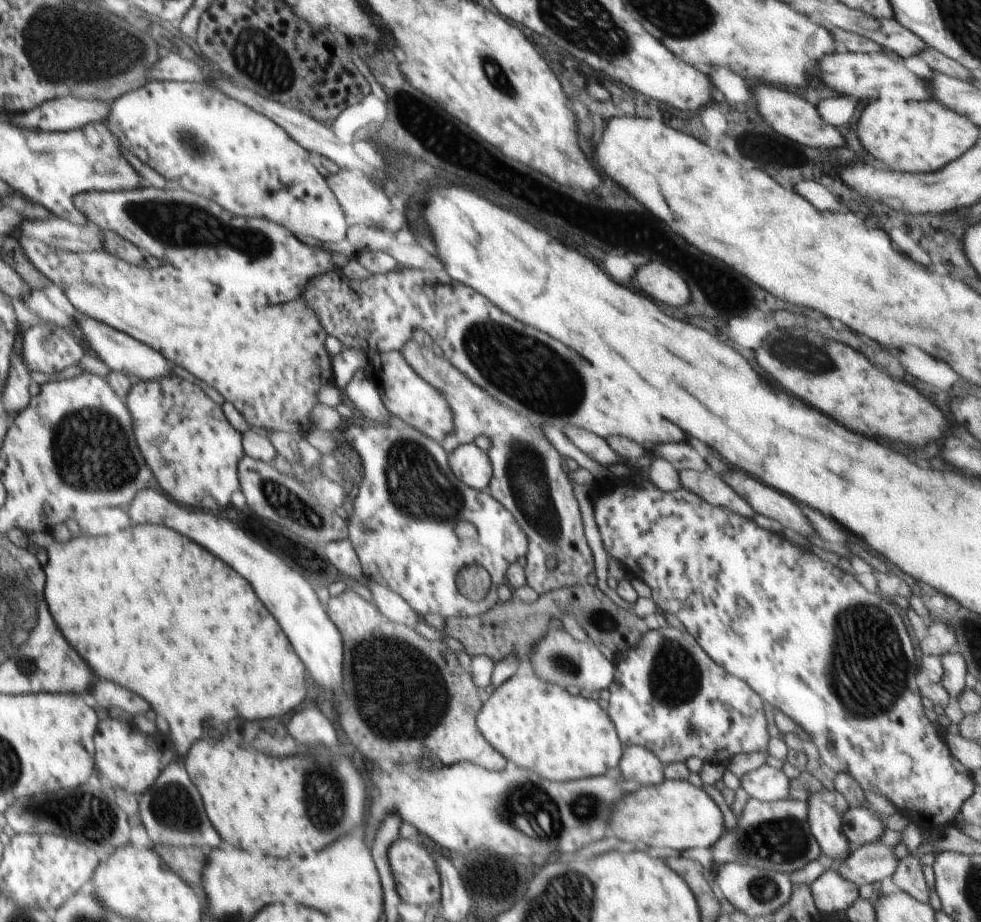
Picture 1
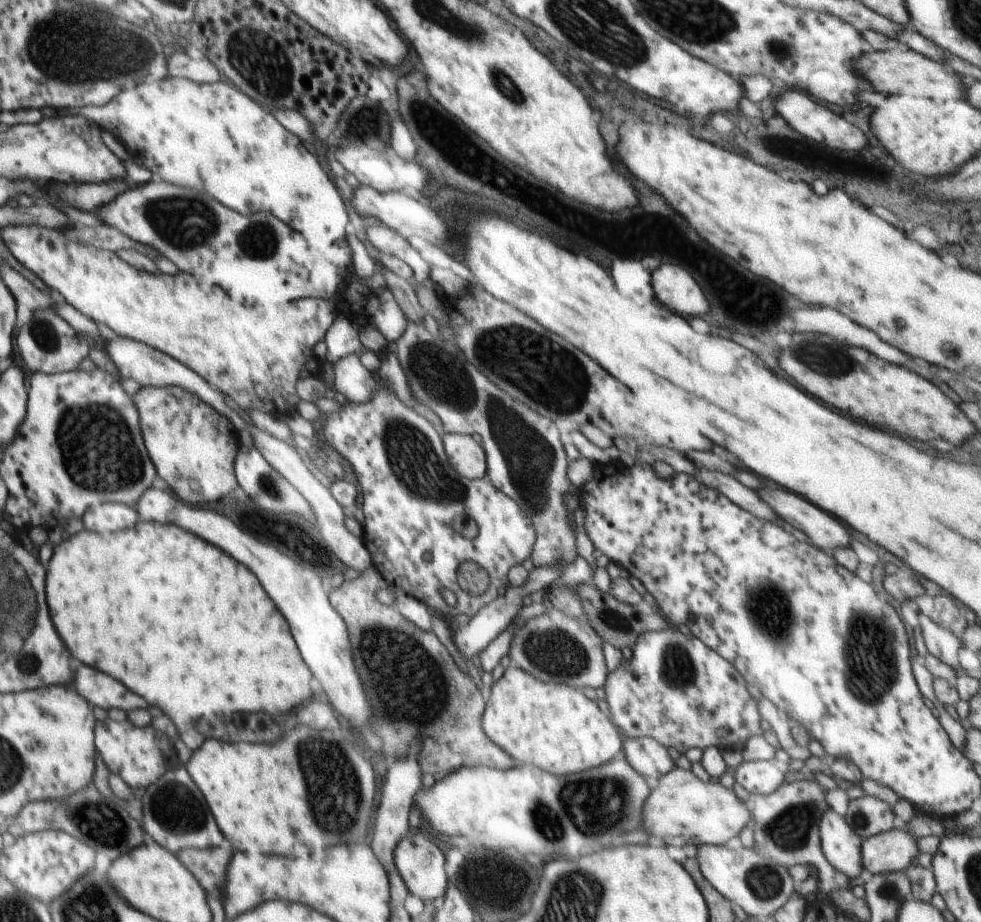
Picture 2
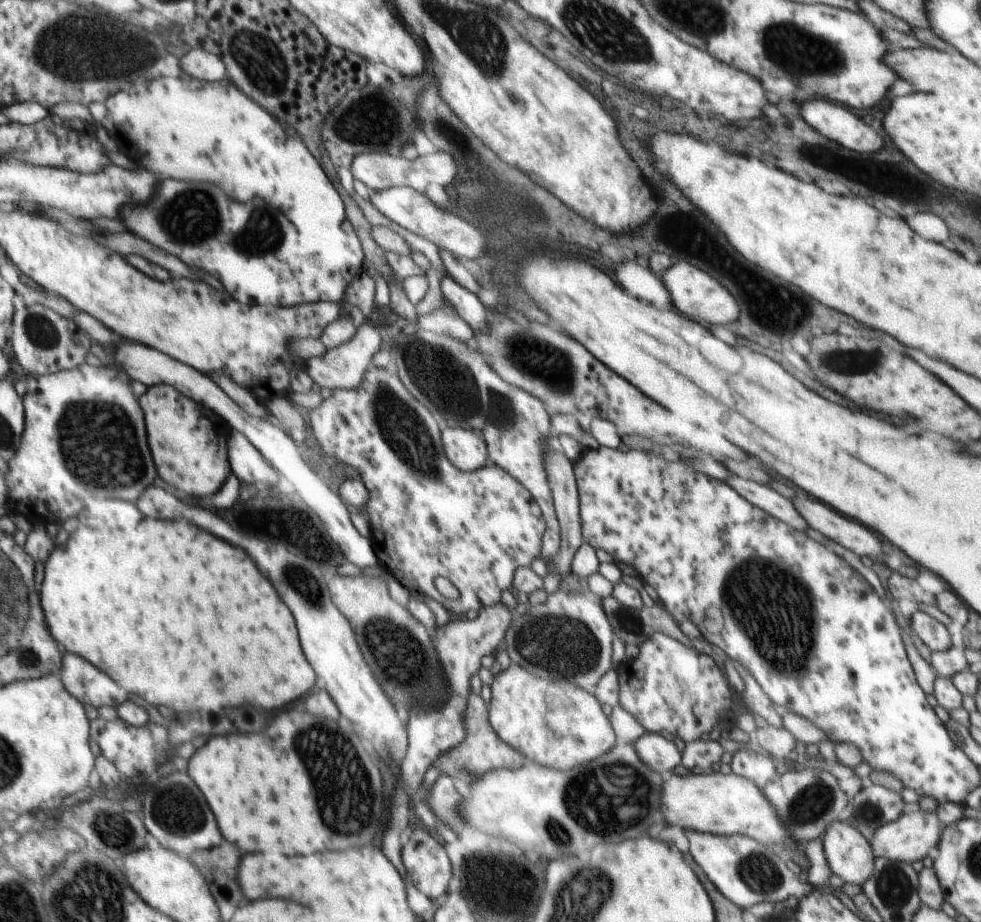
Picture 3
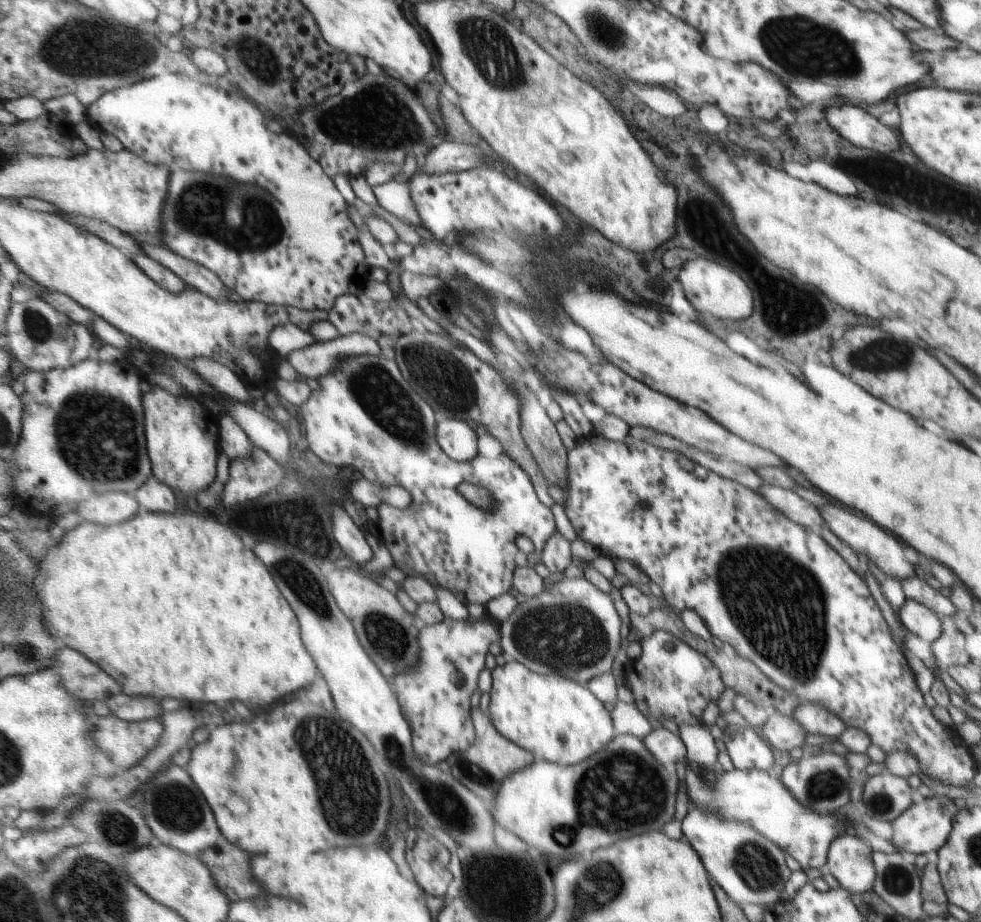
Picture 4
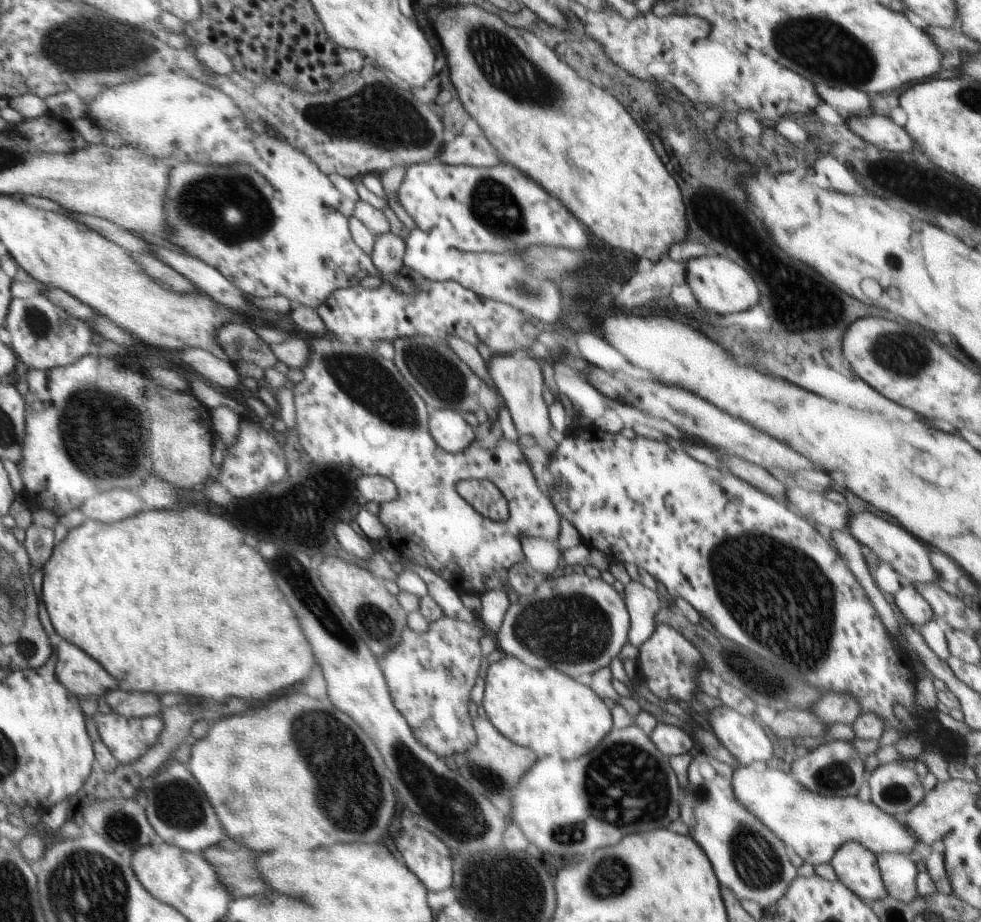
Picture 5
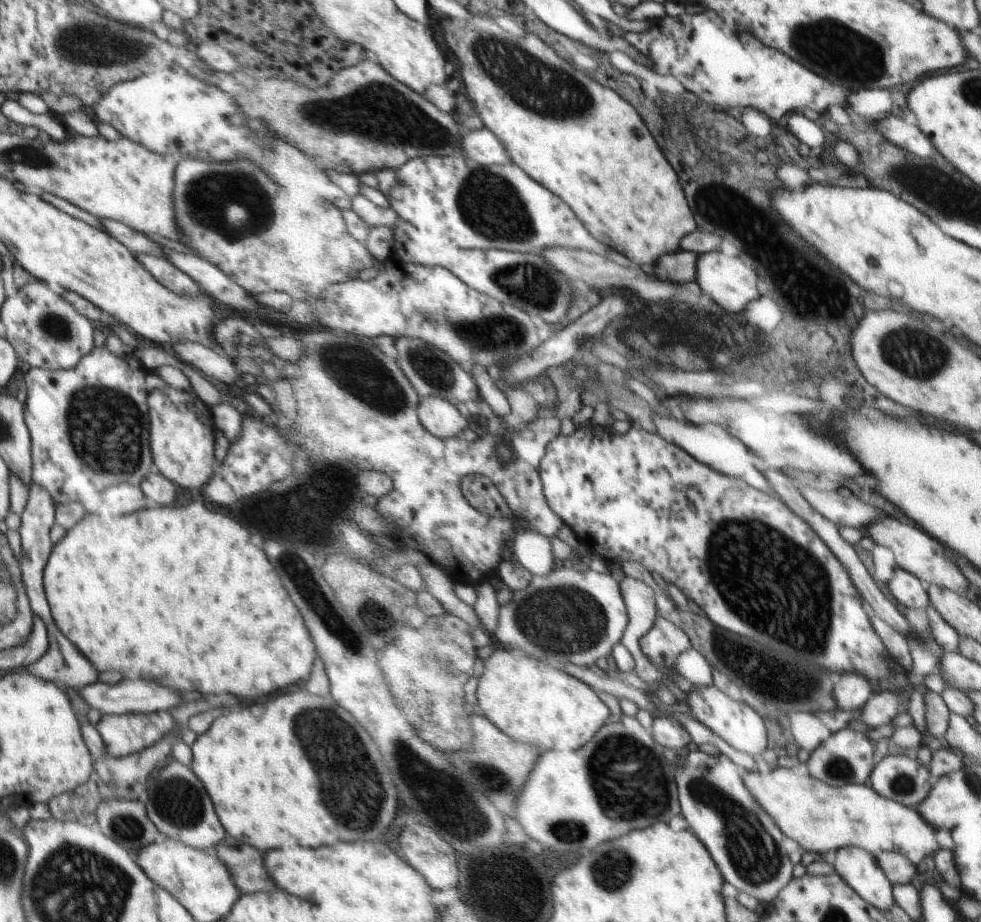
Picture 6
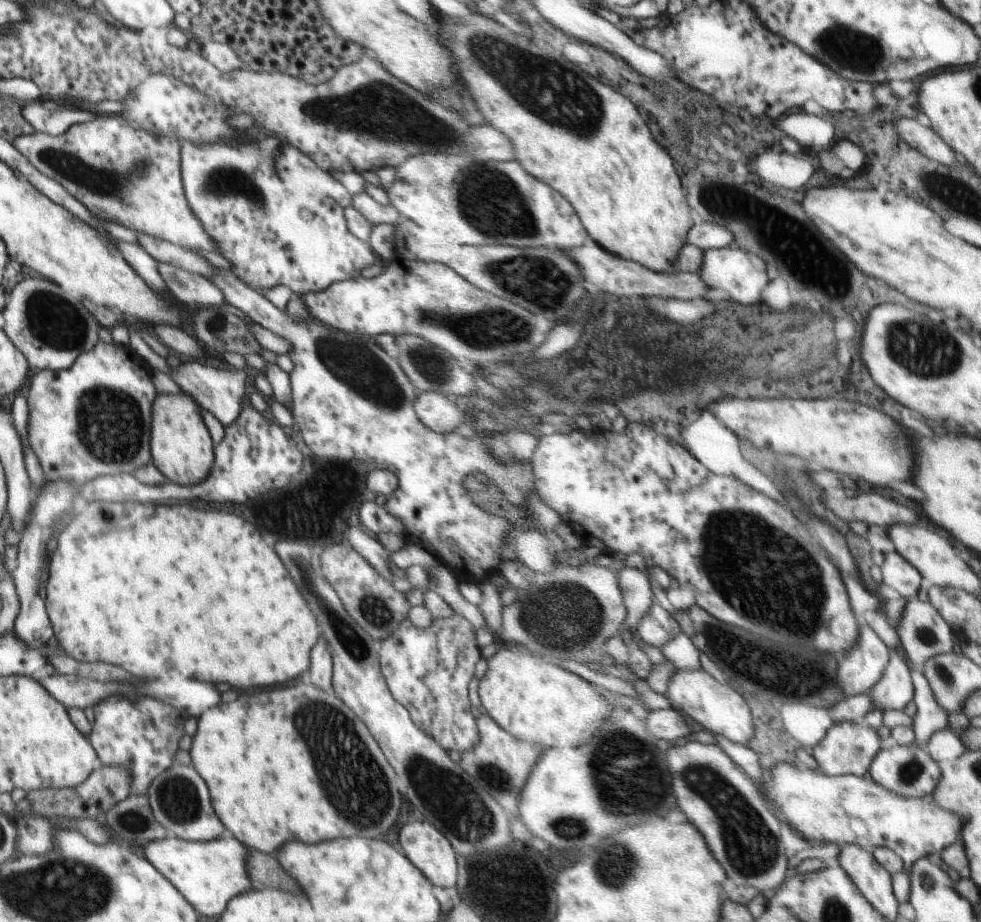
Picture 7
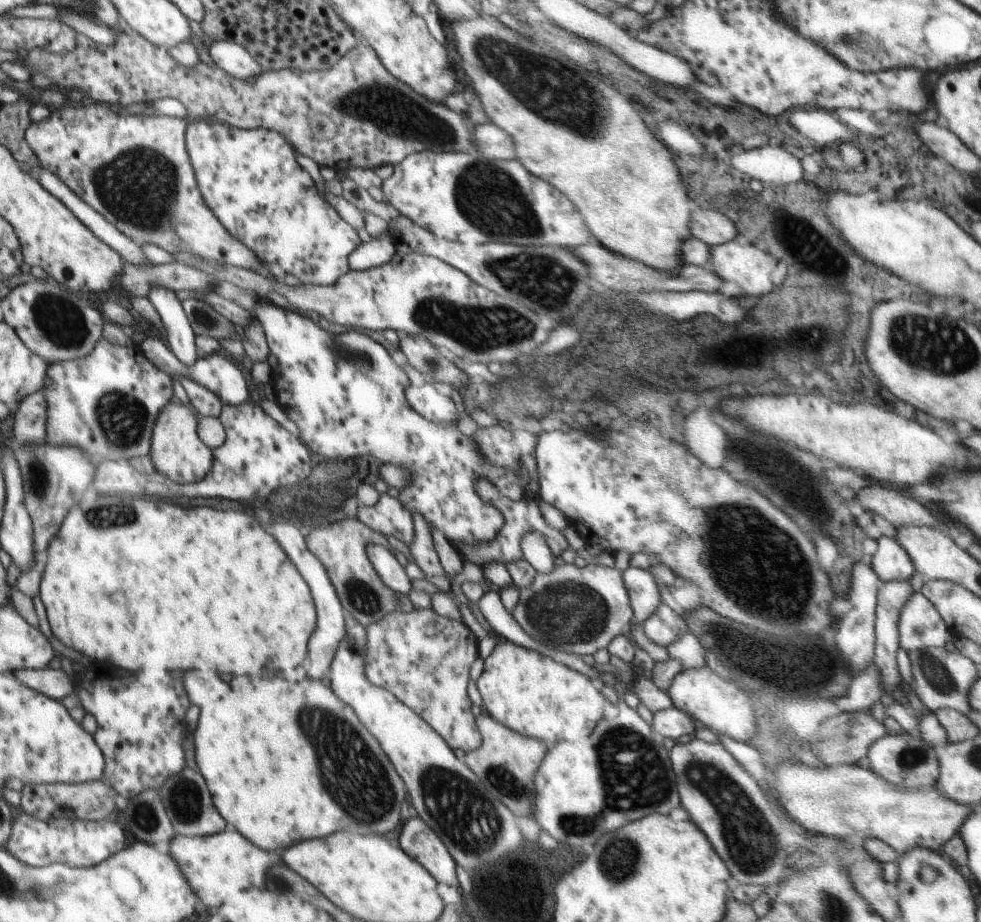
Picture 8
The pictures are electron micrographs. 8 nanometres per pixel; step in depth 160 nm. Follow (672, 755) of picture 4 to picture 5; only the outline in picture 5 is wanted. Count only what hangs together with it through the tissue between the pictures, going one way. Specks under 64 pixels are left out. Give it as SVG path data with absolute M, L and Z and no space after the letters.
M658 722L649 737L656 748L666 756L685 755L692 750L694 743L693 738L684 729L666 722Z

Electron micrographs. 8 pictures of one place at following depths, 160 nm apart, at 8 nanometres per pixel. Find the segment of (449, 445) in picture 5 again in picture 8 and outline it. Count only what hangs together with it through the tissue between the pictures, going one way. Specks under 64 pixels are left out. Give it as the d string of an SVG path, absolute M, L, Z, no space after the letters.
M425 383L420 387L408 384L405 397L422 418L433 423L453 424L461 417L452 399L436 391L432 383Z

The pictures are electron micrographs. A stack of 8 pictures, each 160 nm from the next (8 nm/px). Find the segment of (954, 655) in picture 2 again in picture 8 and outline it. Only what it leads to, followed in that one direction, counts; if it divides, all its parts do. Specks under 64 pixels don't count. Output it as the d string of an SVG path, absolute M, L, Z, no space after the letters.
M890 537L877 540L878 550L873 556L872 568L884 583L908 581L916 572L906 551Z

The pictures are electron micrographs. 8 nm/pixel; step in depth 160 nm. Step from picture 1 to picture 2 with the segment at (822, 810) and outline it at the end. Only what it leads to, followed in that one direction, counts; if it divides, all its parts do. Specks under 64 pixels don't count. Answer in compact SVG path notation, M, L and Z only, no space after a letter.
M830 808L820 818L819 835L828 862L852 880L860 876L863 870L861 863L863 841L848 826L845 817L841 817Z

